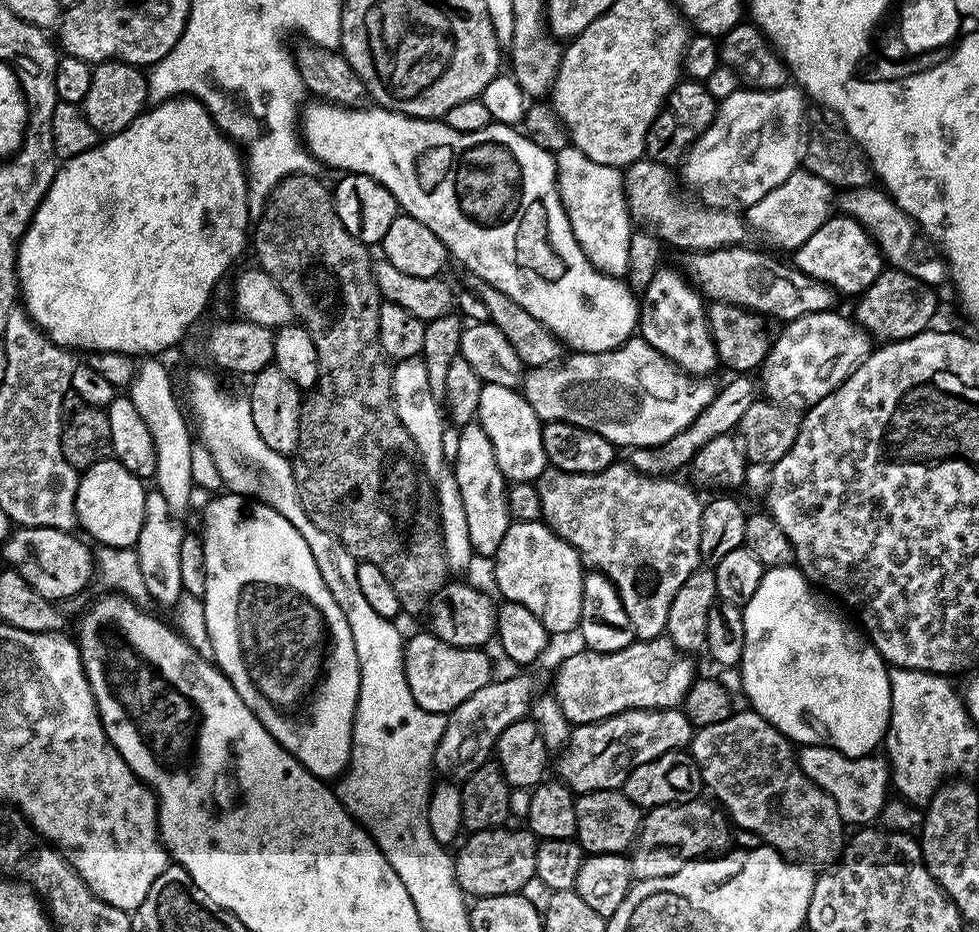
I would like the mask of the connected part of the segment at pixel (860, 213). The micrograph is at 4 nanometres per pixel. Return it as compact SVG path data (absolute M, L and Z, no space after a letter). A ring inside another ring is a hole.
M880 186L866 188L846 188L839 193L838 208L845 216L857 220L868 235L880 247L888 268L896 268L899 272L910 274L924 284L940 286L949 279L948 265L939 251L922 235L912 220L892 201L892 197Z

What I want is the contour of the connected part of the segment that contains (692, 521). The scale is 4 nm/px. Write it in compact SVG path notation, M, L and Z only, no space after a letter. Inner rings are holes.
M617 462L610 465L606 470L602 470L598 474L590 474L589 472L563 472L554 467L547 467L541 476L534 482L538 490L538 498L542 498L542 520L547 524L556 535L562 537L569 546L580 555L580 563L585 569L600 572L606 578L610 578L610 582L618 590L618 594L622 598L622 606L626 606L626 614L630 614L630 622L632 628L636 632L638 640L653 640L655 636L665 635L666 618L670 614L670 602L674 602L674 594L678 594L682 582L686 582L686 578L690 578L690 574L701 567L700 558L700 539L702 538L702 514L704 513L704 504L699 500L690 489L678 481L672 480L676 478L661 478L659 475L648 475L636 471L628 462ZM576 484L620 484L620 500L614 493L608 492L600 500L600 509L592 512L588 516L588 492L584 488L579 488Z

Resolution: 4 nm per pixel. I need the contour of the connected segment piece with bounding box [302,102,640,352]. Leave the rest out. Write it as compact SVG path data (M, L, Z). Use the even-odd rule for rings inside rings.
M314 102L304 112L304 132L303 139L306 141L306 148L317 161L329 164L332 168L341 168L339 171L344 174L359 174L369 176L377 180L390 194L394 194L397 205L407 215L418 218L423 224L430 226L434 234L438 234L440 241L447 246L449 253L456 256L469 269L471 275L484 280L490 286L494 286L502 294L506 294L522 310L526 310L538 322L542 322L551 330L561 342L569 349L576 352L610 352L617 348L619 344L624 344L637 331L640 319L640 306L637 297L623 279L607 276L604 272L598 271L594 265L588 261L578 242L574 238L574 230L568 221L566 210L560 201L560 188L556 184L556 161L553 153L547 152L541 146L536 146L528 137L521 134L515 127L495 122L488 127L477 132L459 132L454 130L443 119L419 120L413 116L403 116L400 112L391 112L389 108L371 106L341 106L333 102Z

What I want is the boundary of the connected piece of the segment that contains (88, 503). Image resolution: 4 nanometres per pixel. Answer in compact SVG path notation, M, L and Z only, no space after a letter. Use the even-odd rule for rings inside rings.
M109 458L83 469L76 491L76 518L79 527L85 528L96 539L97 545L132 548L142 534L142 522L146 514L145 481L139 480L126 466Z

